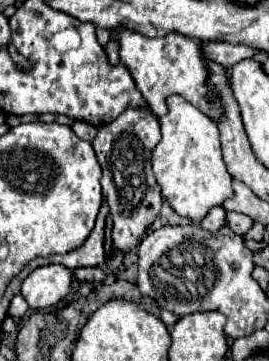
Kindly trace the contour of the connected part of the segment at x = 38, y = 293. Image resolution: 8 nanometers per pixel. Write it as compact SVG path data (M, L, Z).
M49 264L35 268L21 286L21 296L27 300L29 308L41 310L63 300L71 290L73 274L61 264Z

